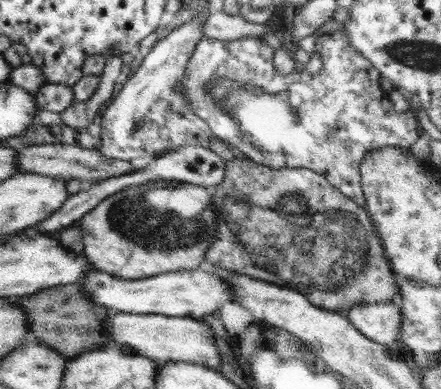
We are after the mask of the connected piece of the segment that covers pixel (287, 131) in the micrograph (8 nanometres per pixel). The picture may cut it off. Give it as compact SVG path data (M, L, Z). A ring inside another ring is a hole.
M341 30L316 36L314 47L323 61L322 69L316 75L310 75L301 66L284 75L274 67L275 49L262 37L243 37L234 41L203 37L191 53L177 90L185 93L191 110L209 125L214 137L230 147L238 147L249 160L272 169L306 168L315 171L340 193L363 206L365 195L359 169L364 157L388 146L411 148L419 140L419 121L411 109L400 113L394 110L389 92L380 87L380 72L351 46Z

